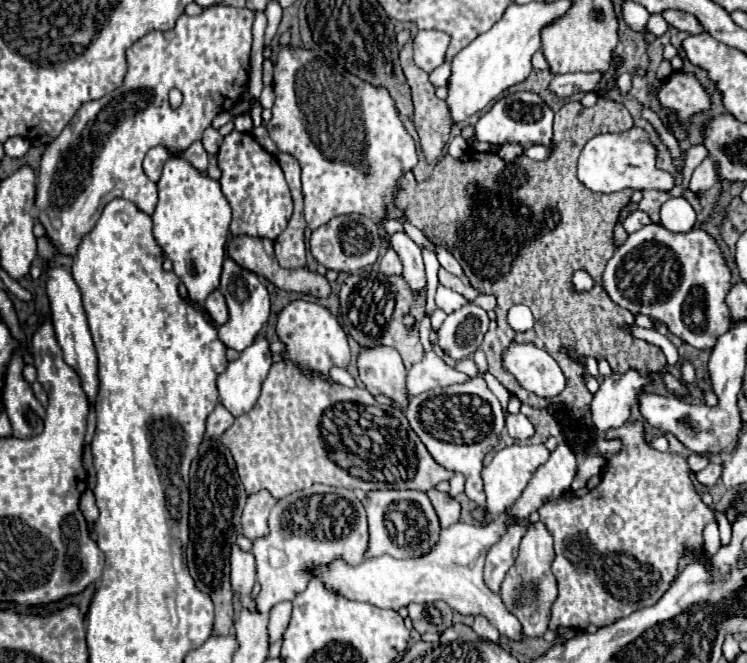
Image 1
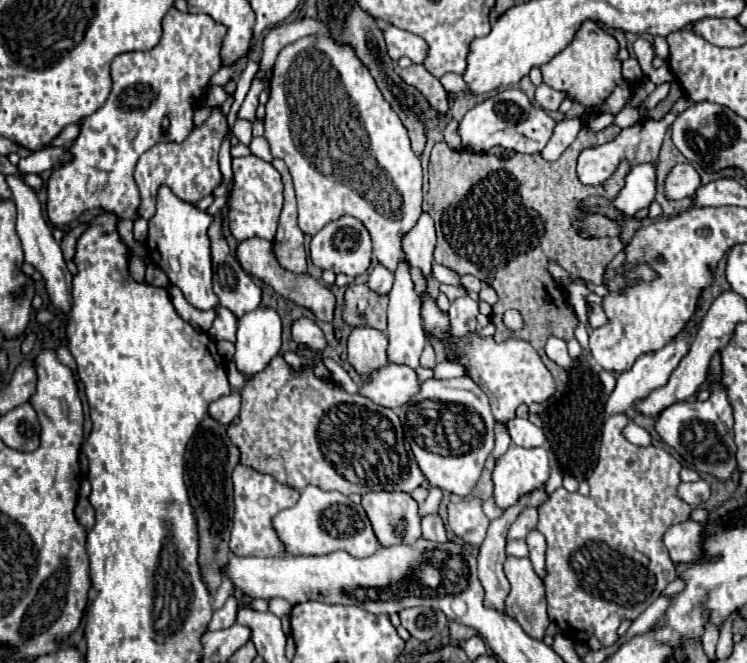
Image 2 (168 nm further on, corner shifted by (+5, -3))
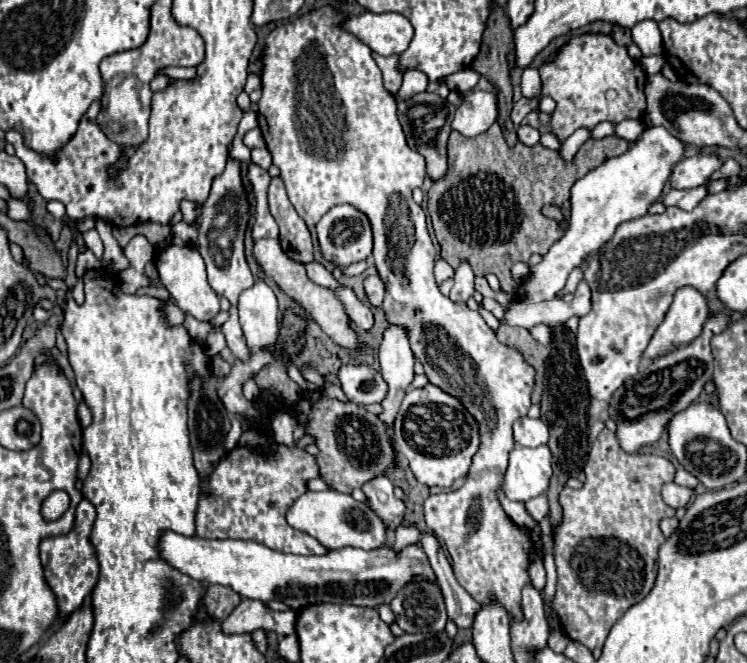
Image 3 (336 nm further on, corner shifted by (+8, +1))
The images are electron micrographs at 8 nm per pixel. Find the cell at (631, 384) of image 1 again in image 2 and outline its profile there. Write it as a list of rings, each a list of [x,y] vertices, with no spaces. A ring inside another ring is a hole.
[[[681,331],[681,333],[675,335],[675,339],[671,339],[671,343],[667,343],[665,347],[661,347],[659,351],[639,355],[637,363],[635,363],[629,371],[617,375],[617,387],[615,387],[615,391],[613,391],[613,393],[609,395],[609,399],[607,399],[607,407],[605,407],[607,413],[609,413],[609,415],[613,415],[613,413],[625,413],[637,399],[649,395],[649,393],[651,393],[653,389],[657,389],[657,387],[663,387],[663,385],[667,383],[671,371],[673,371],[673,369],[679,365],[679,361],[687,355],[689,343],[691,343],[691,335],[689,335],[687,331]]]

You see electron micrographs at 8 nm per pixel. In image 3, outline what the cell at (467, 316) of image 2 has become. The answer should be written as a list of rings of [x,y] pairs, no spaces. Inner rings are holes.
[[[462,263],[454,273],[454,287],[450,291],[450,299],[454,303],[466,303],[474,295],[474,273],[468,263]]]

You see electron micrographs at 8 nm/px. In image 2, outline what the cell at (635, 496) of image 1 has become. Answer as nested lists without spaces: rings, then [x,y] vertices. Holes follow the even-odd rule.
[[[613,415],[607,419],[603,427],[597,467],[589,477],[591,493],[587,497],[569,493],[565,487],[559,487],[539,507],[537,529],[547,539],[545,589],[549,617],[557,621],[561,633],[575,643],[587,643],[591,637],[597,637],[603,647],[617,643],[617,629],[621,621],[637,619],[661,595],[667,583],[675,581],[675,565],[663,547],[663,533],[671,525],[687,521],[693,509],[677,497],[677,487],[681,483],[681,463],[665,449],[653,445],[639,447],[629,443],[621,433],[625,425],[625,415]]]

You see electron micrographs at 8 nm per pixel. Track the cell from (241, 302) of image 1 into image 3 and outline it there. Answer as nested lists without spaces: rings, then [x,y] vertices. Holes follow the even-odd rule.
[[[228,159],[224,173],[214,179],[210,197],[204,201],[200,213],[200,237],[196,247],[206,263],[210,287],[220,297],[226,297],[232,305],[238,305],[240,293],[254,285],[254,277],[244,259],[244,243],[242,243],[248,223],[248,209],[250,201],[248,201],[248,191],[242,185],[240,163]]]

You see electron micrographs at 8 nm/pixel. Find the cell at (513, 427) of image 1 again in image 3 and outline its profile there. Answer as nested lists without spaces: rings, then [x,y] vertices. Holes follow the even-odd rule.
[[[522,417],[514,423],[514,441],[524,447],[540,447],[548,443],[548,427],[540,419]]]

